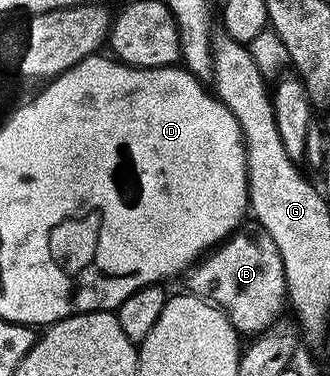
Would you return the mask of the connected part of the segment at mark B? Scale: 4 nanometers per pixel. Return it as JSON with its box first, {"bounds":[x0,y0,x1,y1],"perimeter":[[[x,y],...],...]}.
{"bounds":[186,226,289,334],"perimeter":[[[258,226],[240,227],[222,244],[206,253],[186,273],[186,291],[193,296],[209,297],[212,304],[231,319],[240,334],[258,334],[276,323],[288,303],[289,293],[285,282],[285,266],[277,250],[277,242]]]}

